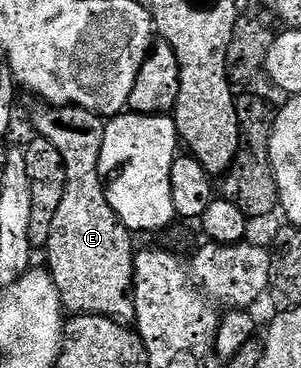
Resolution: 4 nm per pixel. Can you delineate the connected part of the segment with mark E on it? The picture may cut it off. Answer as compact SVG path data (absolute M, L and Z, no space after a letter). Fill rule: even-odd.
M39 107L43 108L37 109L31 116L32 122L35 123L34 131L49 142L53 142L53 146L57 146L57 154L61 154L61 162L65 162L65 198L61 198L61 206L57 206L57 214L53 214L53 226L49 230L49 242L45 249L48 264L46 267L57 286L63 307L68 313L107 316L110 320L118 320L120 324L130 325L135 318L133 283L137 252L136 249L131 249L132 233L128 232L127 227L117 218L113 206L109 206L105 180L99 174L104 117L98 112L90 112L84 108Z

